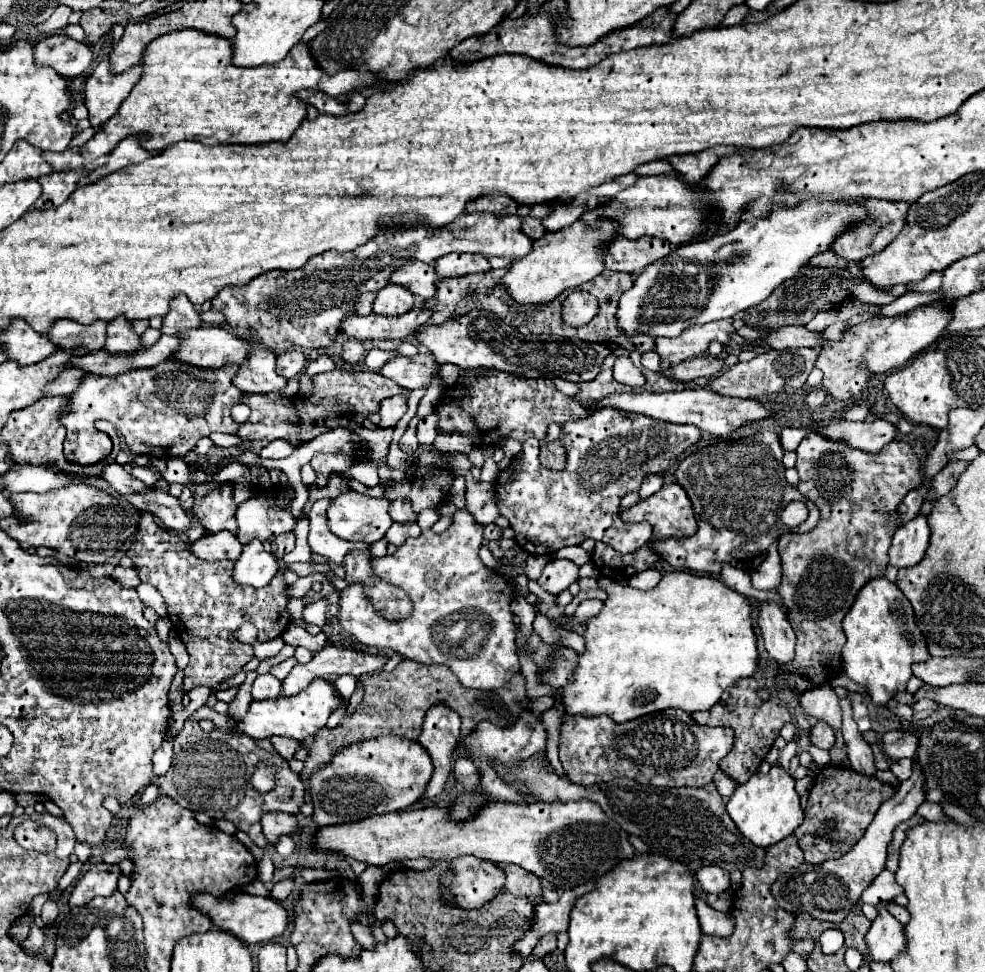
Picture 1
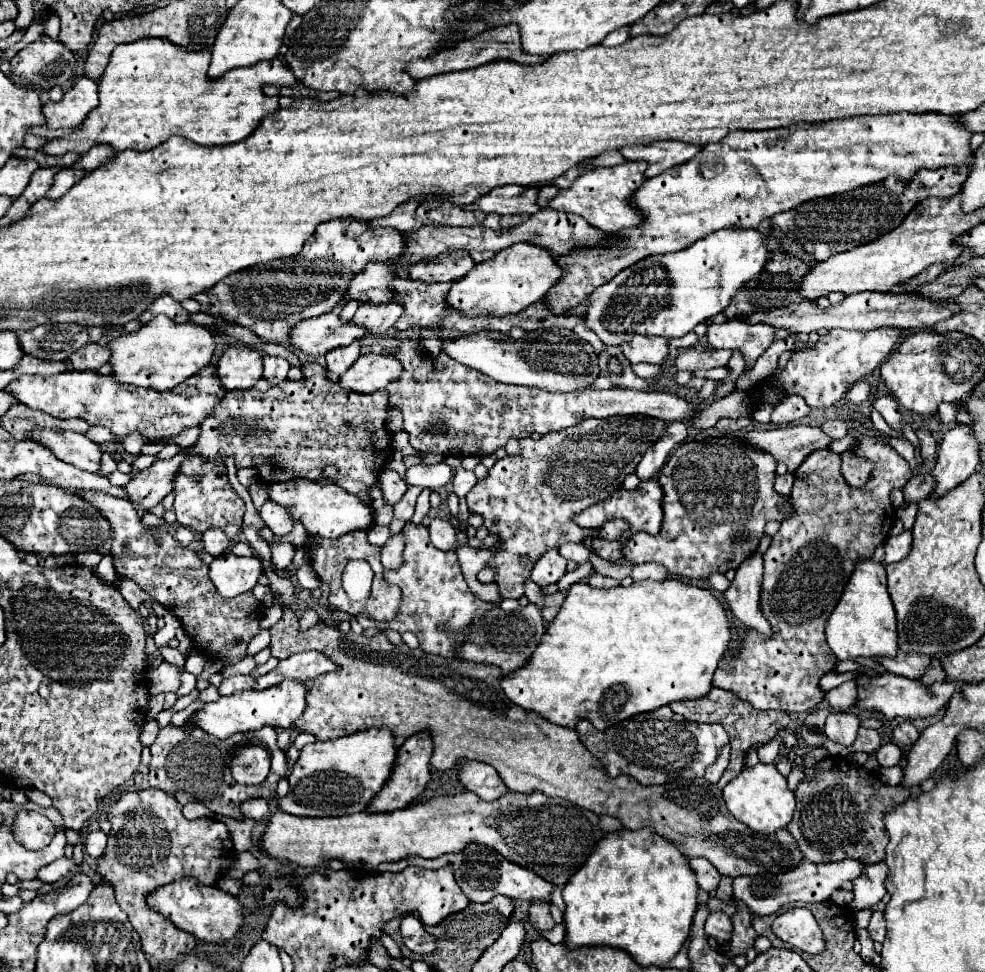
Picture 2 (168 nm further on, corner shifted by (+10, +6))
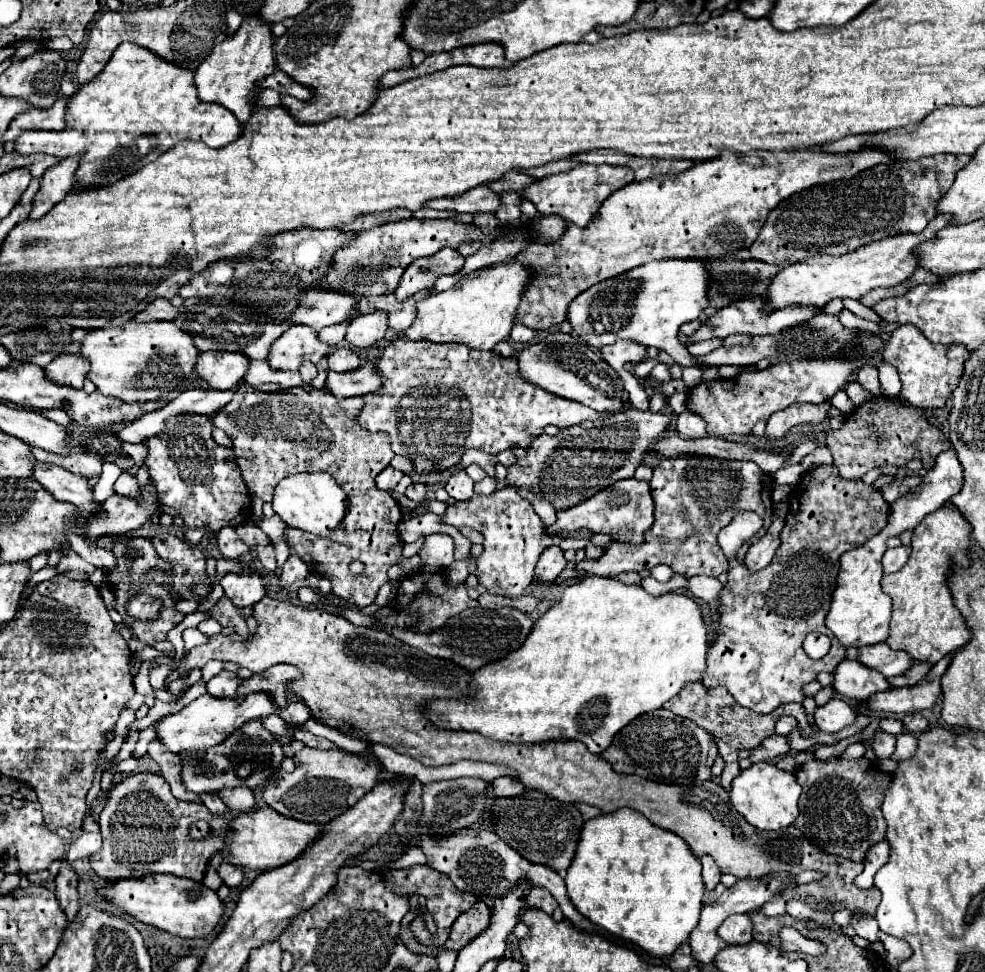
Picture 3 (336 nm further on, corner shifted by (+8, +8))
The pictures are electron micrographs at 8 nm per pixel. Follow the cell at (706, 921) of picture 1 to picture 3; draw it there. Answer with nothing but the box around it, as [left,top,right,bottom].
[718,914,752,944]

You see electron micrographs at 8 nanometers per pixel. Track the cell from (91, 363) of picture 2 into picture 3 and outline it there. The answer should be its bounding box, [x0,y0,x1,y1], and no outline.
[44,354,86,388]

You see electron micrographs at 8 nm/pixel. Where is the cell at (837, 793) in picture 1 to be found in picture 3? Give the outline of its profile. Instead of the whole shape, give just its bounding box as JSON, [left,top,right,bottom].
[796,758,892,862]

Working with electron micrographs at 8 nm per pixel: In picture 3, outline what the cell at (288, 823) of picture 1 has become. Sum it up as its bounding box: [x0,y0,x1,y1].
[218,788,256,814]

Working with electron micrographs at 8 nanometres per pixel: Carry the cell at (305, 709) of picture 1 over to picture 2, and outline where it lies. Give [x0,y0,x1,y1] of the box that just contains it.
[190,680,306,740]

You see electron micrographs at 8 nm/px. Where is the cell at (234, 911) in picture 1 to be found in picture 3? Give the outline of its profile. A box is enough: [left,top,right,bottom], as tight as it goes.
[100,874,224,938]

